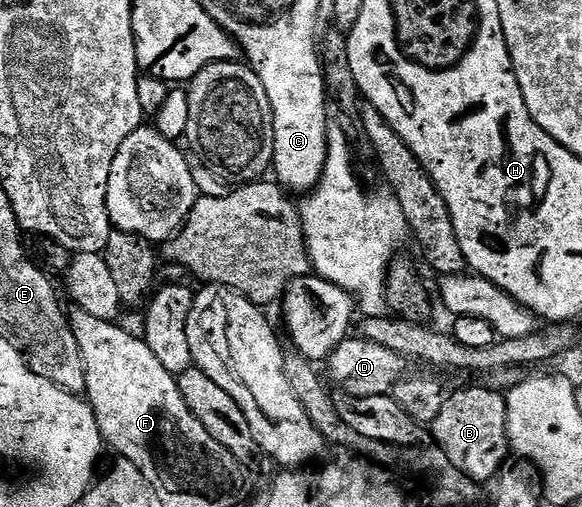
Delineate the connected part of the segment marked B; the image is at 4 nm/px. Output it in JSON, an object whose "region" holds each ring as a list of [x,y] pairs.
{"region":[[[470,385],[467,389],[458,389],[447,396],[444,411],[436,415],[432,422],[432,435],[438,439],[438,445],[443,449],[445,456],[458,469],[467,474],[477,474],[481,465],[490,465],[494,461],[494,448],[500,441],[500,433],[494,428],[499,428],[500,421],[494,416],[499,416],[500,411],[507,407],[507,398],[497,388],[486,385]]]}

